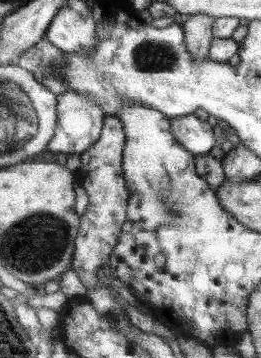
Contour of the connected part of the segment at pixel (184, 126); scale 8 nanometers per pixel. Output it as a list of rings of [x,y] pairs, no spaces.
[[[194,115],[171,119],[171,133],[195,155],[210,154],[218,144],[213,134],[213,121],[203,122]]]

